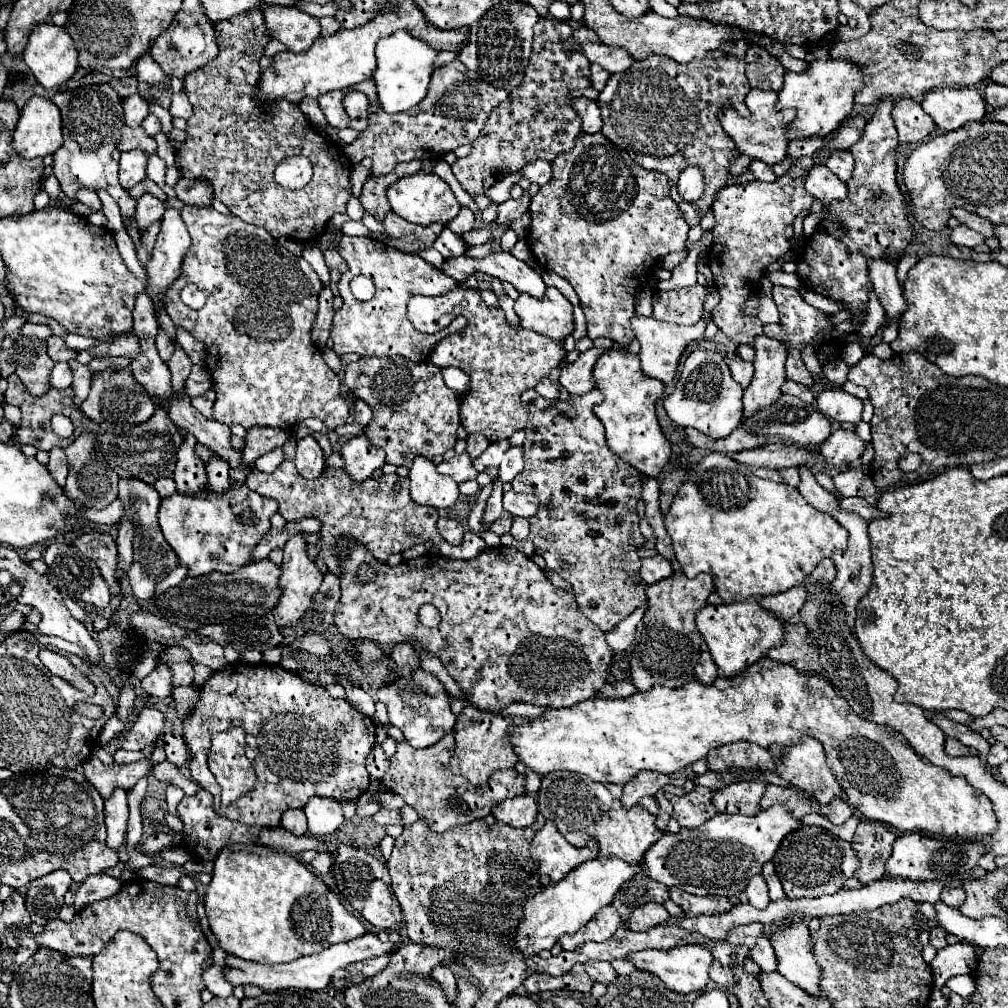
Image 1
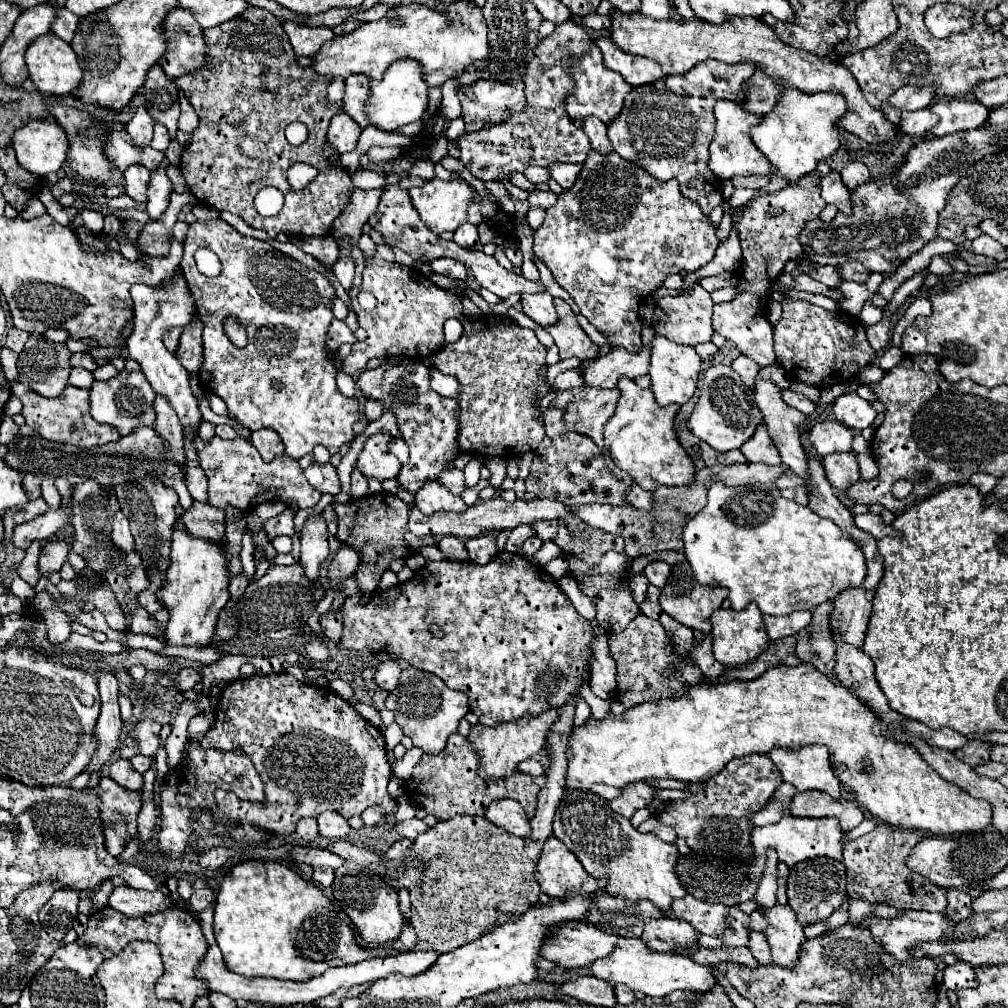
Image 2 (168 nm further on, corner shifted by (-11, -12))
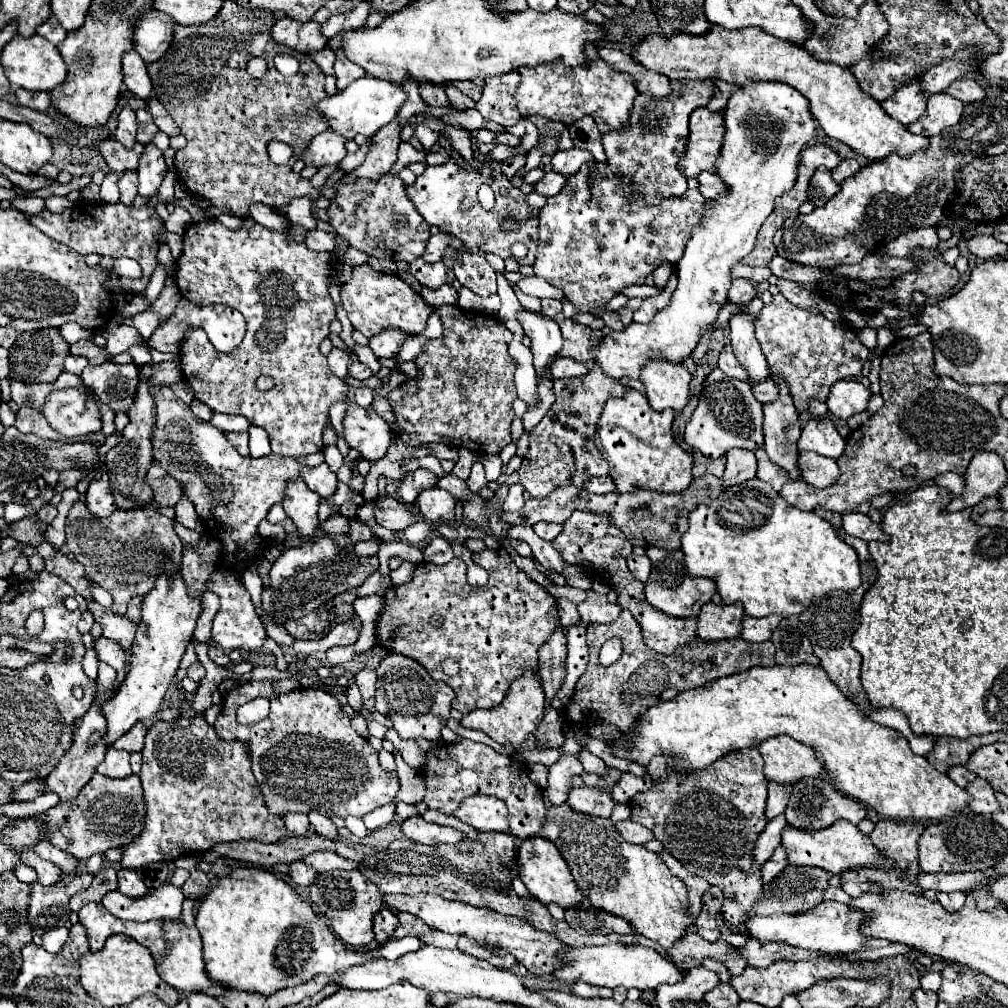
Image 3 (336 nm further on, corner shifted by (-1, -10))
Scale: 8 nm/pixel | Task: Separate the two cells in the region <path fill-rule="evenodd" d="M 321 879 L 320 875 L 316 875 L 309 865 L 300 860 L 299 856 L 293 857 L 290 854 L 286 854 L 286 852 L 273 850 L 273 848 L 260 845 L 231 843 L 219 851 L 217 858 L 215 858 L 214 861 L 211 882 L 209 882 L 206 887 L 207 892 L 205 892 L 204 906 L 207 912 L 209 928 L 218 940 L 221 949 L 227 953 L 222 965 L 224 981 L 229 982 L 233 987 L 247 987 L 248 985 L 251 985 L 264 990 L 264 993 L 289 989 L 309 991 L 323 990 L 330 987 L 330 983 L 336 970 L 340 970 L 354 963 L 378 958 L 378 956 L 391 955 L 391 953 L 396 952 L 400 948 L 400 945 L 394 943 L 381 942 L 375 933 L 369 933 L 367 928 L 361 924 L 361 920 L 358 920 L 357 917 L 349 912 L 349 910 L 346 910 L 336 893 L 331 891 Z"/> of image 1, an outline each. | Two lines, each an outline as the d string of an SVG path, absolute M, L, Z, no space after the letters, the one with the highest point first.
M231 843L220 850L217 858L215 858L211 882L209 882L206 887L207 892L205 892L204 906L207 912L209 928L218 940L221 949L224 950L227 955L241 958L241 960L270 965L293 962L303 956L317 954L333 945L339 945L339 943L360 938L363 934L368 933L367 928L361 924L361 920L358 920L349 910L346 910L336 893L331 891L321 879L320 875L316 875L309 865L300 860L299 856L293 857L290 854L286 854L286 852L279 852L273 850L273 848L260 845Z
M368 932L360 938L339 943L339 945L333 945L317 954L303 956L293 962L282 964L261 964L227 955L222 965L222 972L224 973L224 981L229 982L233 987L247 987L251 985L264 990L264 993L289 989L317 991L330 987L336 970L340 970L354 963L378 958L378 956L391 955L391 953L396 952L399 948L400 945L381 942L375 933Z

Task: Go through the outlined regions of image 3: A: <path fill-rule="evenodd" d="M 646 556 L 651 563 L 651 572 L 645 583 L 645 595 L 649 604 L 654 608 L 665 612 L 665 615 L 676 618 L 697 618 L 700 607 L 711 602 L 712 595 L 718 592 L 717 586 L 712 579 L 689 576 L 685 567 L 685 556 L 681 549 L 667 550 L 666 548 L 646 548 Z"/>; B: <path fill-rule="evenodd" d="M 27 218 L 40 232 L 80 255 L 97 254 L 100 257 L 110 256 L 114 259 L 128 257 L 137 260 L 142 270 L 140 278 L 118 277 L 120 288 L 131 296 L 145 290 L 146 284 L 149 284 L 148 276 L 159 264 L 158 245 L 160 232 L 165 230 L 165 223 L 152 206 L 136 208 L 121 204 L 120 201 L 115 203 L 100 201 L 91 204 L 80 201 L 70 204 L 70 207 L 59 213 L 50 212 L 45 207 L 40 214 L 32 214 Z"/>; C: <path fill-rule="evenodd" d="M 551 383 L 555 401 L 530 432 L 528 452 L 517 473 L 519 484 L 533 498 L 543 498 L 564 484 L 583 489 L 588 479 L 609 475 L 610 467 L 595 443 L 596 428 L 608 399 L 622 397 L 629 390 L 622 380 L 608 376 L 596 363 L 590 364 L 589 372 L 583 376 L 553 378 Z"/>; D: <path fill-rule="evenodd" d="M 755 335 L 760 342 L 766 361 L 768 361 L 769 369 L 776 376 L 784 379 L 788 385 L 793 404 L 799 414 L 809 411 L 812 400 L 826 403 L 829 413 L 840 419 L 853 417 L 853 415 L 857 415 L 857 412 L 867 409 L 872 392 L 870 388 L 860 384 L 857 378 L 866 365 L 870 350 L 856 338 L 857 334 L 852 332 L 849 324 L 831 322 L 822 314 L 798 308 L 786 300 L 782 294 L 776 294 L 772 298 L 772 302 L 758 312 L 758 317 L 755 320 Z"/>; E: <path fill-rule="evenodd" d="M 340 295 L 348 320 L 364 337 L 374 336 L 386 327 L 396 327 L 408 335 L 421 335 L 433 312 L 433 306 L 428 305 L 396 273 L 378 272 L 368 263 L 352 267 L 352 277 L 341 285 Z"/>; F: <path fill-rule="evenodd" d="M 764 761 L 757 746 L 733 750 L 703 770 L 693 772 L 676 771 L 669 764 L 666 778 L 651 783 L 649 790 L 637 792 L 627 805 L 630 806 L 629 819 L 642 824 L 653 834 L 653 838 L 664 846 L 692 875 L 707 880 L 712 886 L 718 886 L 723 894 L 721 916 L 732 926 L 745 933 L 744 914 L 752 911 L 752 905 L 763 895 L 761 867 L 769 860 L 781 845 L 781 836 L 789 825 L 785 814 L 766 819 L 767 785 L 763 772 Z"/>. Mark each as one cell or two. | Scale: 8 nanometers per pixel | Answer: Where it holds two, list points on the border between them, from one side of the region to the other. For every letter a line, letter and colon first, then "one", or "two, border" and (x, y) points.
A: one
B: one
C: one
D: two, border (856, 379), (847, 378), (836, 381), (829, 389), (826, 402)
E: one
F: two, border (769, 820), (759, 834), (752, 850), (752, 862), (760, 867)

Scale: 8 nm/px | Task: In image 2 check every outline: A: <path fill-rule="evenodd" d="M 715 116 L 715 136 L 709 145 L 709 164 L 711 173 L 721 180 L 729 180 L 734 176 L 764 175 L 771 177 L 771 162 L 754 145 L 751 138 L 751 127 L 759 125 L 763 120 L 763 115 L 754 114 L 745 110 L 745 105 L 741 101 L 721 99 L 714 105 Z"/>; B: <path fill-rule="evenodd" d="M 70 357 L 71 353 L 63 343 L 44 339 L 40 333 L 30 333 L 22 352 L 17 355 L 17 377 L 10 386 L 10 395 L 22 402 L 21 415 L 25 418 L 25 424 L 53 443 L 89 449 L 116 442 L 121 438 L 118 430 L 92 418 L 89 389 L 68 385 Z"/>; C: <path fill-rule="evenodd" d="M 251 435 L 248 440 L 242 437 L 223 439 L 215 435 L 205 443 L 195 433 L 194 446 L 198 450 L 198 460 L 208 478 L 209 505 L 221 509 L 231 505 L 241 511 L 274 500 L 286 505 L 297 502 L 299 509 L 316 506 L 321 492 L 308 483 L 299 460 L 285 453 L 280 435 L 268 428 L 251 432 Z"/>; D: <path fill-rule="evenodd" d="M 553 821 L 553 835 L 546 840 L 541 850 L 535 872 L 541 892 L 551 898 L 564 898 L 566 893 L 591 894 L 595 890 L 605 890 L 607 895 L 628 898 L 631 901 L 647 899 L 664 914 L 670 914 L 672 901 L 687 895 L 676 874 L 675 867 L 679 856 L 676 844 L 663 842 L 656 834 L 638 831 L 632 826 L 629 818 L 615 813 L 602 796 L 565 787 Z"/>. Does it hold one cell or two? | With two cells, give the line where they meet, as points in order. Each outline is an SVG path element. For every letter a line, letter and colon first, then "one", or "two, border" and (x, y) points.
A: one
B: two, border (15, 381), (24, 383), (45, 397), (56, 397), (67, 384)
C: two, border (249, 438), (249, 441), (266, 462), (276, 455), (285, 453)
D: two, border (552, 835), (557, 837), (574, 854), (591, 875), (606, 882), (605, 889)

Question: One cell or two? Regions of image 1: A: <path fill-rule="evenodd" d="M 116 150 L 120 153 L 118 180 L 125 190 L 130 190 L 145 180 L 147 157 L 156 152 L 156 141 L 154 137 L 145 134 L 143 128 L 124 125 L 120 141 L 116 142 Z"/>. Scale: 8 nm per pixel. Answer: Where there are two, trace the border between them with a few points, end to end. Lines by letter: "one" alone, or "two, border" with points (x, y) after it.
A: two, border (120, 153), (138, 148), (148, 154)

